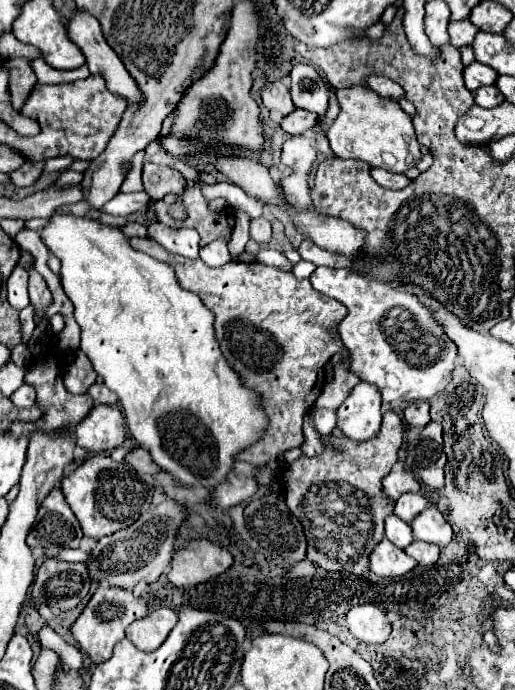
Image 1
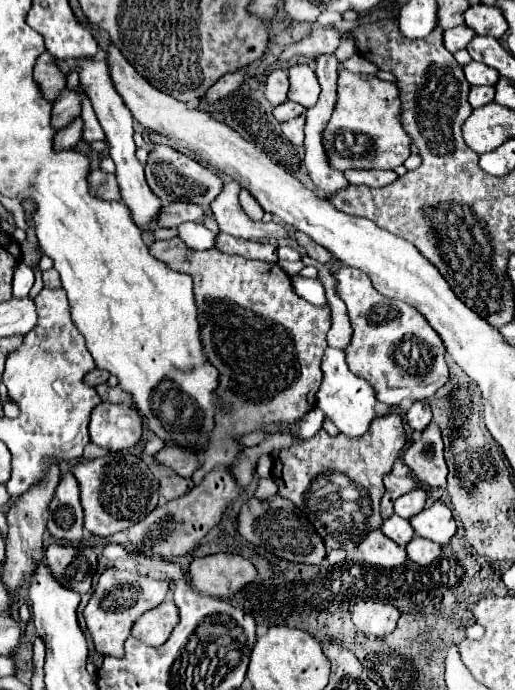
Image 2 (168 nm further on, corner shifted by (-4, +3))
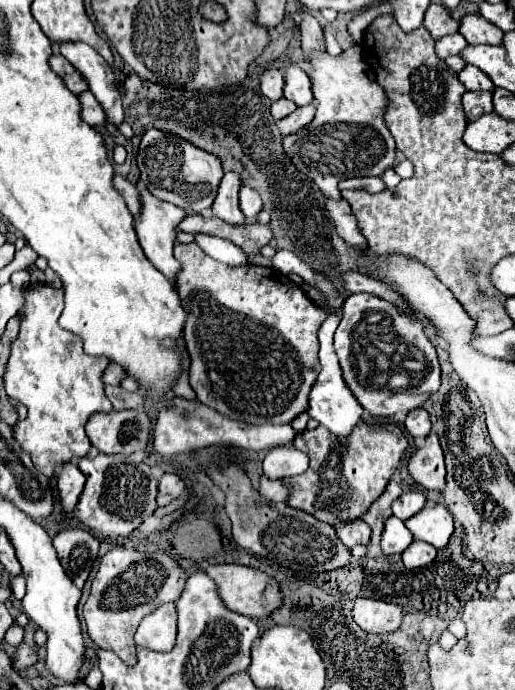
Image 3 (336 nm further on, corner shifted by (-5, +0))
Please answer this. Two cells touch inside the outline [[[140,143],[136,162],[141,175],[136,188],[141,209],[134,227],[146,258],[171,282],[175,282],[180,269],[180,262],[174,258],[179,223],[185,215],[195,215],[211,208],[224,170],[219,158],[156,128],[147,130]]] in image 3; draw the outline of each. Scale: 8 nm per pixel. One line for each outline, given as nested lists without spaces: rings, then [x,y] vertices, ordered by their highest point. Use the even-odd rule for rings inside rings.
[[[156,128],[147,130],[140,143],[136,155],[141,172],[140,183],[145,185],[153,196],[185,209],[186,215],[195,215],[206,208],[211,208],[224,176],[219,158],[176,135],[163,133]]]
[[[140,182],[136,184],[136,188],[140,197],[141,209],[138,215],[139,220],[134,227],[143,253],[157,270],[160,270],[171,282],[175,282],[180,269],[180,262],[174,258],[174,246],[179,223],[186,215],[185,209],[159,200]]]

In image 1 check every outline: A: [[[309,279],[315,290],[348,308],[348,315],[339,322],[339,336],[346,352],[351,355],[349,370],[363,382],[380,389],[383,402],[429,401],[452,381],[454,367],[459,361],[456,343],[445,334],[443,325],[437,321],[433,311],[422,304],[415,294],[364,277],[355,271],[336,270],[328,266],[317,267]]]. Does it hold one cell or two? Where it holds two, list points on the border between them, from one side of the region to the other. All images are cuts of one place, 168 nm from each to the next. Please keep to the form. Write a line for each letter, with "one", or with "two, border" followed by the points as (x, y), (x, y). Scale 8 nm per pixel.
A: one

